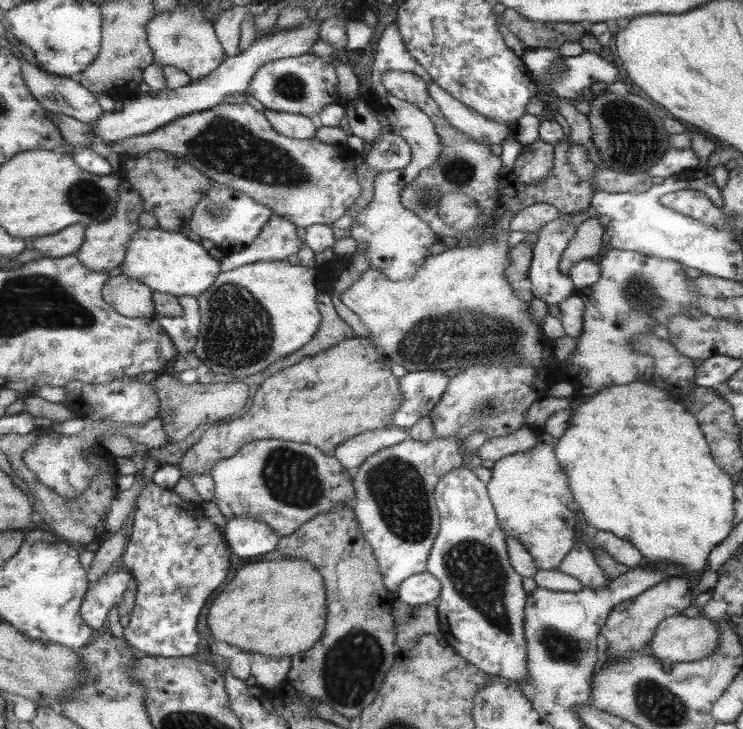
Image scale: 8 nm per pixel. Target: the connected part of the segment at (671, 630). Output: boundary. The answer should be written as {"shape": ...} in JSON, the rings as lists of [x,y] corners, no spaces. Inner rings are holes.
{"shape":[[[676,615],[661,623],[654,634],[654,639],[648,643],[645,653],[668,668],[675,663],[697,662],[706,656],[711,656],[717,651],[718,639],[720,638],[721,635],[717,632],[713,622],[707,620],[703,615],[697,618]]]}

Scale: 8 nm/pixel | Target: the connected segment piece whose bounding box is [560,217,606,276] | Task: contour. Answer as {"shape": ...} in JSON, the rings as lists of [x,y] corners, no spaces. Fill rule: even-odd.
{"shape":[[[589,218],[578,225],[574,238],[561,257],[560,267],[564,275],[570,276],[570,270],[582,260],[597,259],[601,256],[602,236],[606,229],[598,222],[598,218]]]}

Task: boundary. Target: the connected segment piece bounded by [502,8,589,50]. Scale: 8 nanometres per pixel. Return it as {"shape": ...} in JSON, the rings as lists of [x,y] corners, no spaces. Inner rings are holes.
{"shape":[[[508,8],[502,16],[502,24],[516,34],[527,49],[547,48],[558,50],[566,42],[579,42],[589,31],[580,23],[540,22],[524,18],[516,10]]]}

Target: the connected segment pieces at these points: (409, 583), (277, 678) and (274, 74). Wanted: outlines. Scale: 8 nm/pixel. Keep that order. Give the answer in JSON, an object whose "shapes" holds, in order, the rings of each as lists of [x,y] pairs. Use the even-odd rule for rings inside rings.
{"shapes":[[[[426,570],[406,579],[396,592],[395,600],[404,602],[409,606],[433,604],[438,600],[441,591],[442,585],[440,581]]],[[[251,654],[251,682],[264,690],[274,690],[286,679],[293,666],[290,656],[266,658],[262,654]]],[[[308,52],[300,56],[273,60],[261,66],[252,77],[245,93],[254,96],[267,110],[298,114],[317,121],[325,107],[340,100],[336,92],[339,86],[340,80],[336,78],[334,66]]]]}

